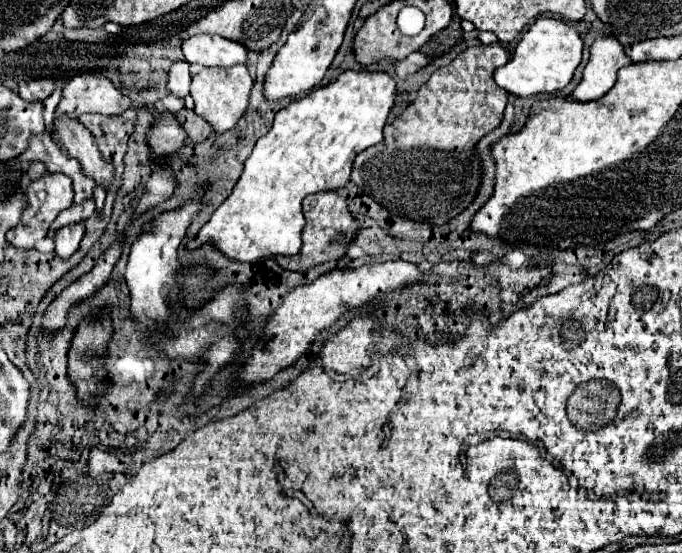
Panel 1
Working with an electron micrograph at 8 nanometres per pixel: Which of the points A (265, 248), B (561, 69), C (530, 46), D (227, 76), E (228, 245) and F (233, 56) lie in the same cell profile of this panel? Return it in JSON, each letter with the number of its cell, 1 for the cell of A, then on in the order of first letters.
{"A":1,"B":2,"C":2,"D":3,"E":1,"F":4}

